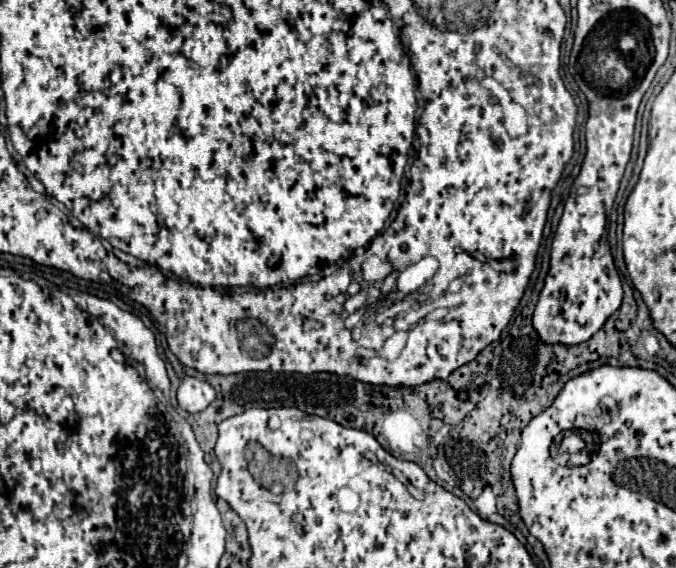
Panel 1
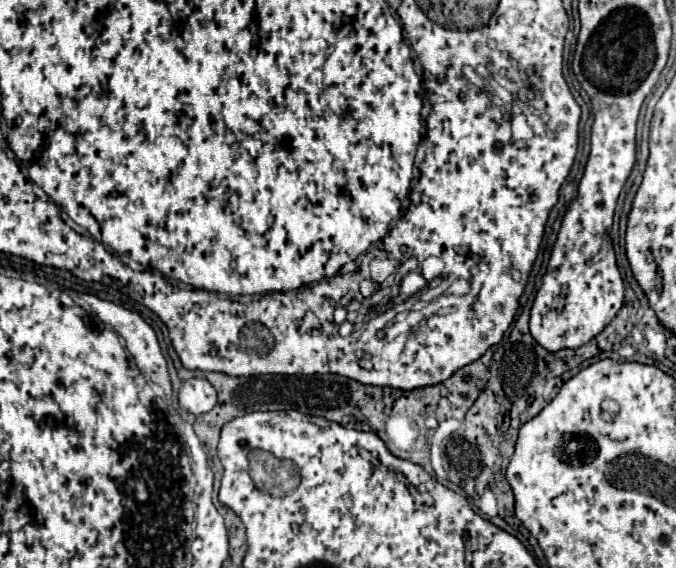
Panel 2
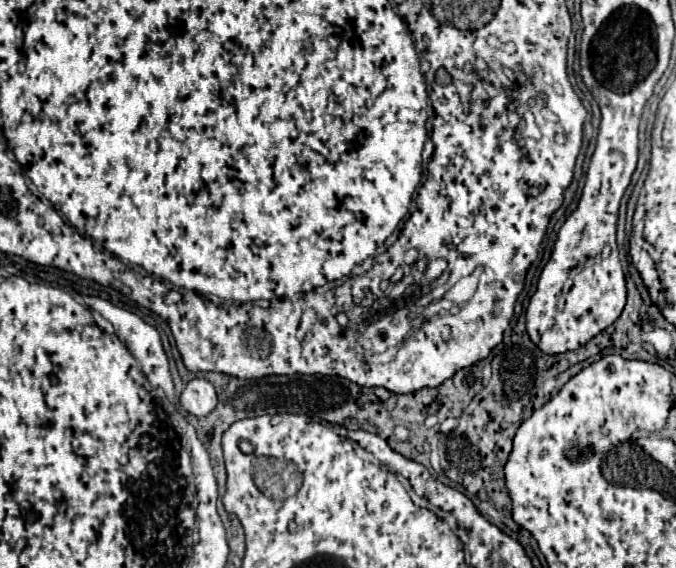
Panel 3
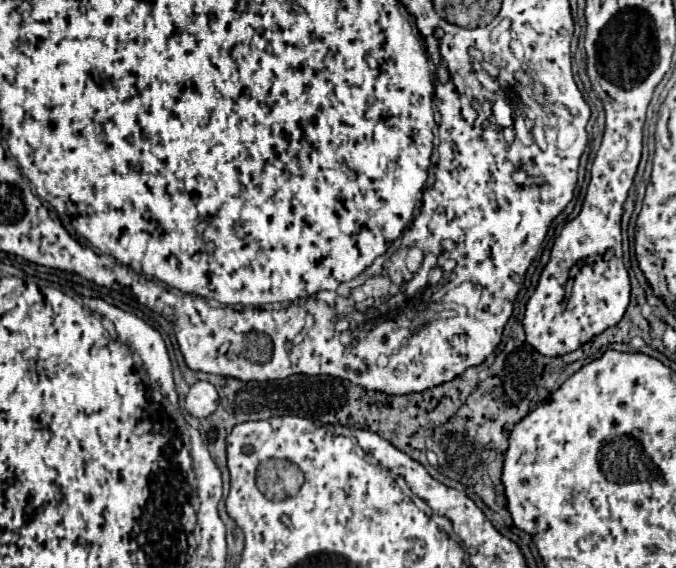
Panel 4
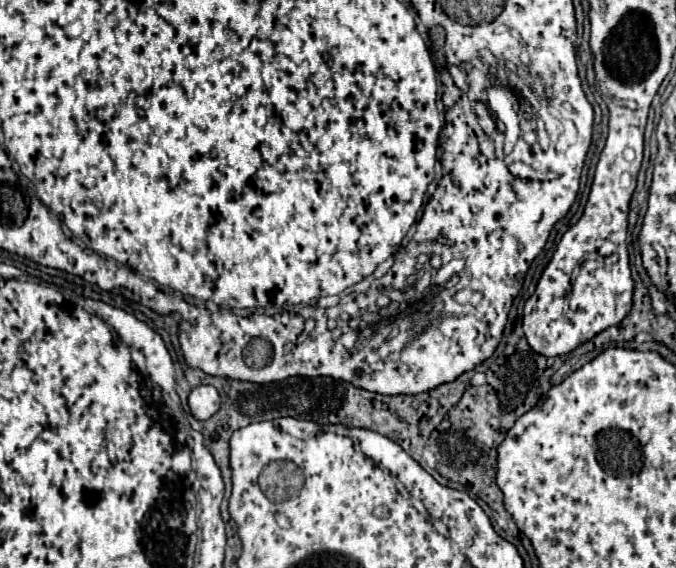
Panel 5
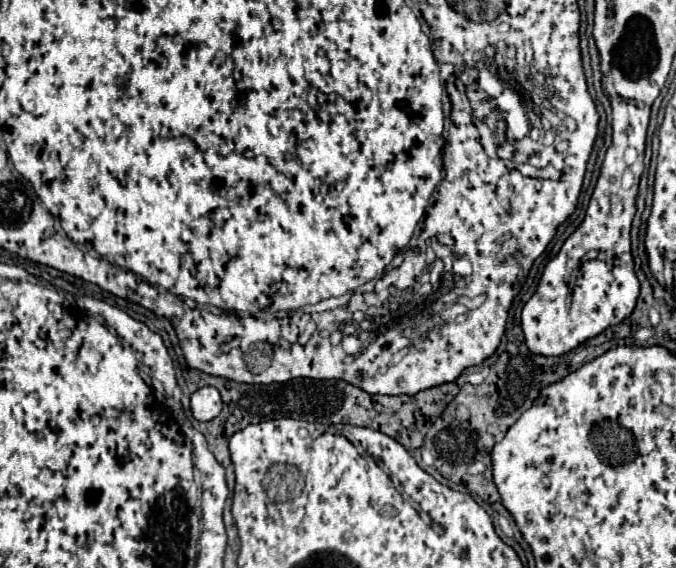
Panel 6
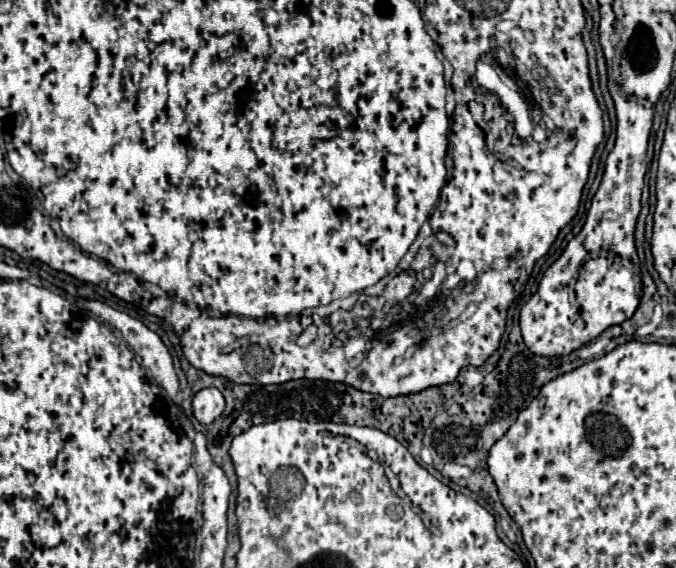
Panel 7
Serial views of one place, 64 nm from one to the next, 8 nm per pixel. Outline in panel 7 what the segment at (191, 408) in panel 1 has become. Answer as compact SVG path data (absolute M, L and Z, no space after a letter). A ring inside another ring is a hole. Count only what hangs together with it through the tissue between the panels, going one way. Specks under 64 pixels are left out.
M204 388L194 396L192 406L194 406L194 416L198 422L212 424L216 418L222 416L226 402L218 388Z

